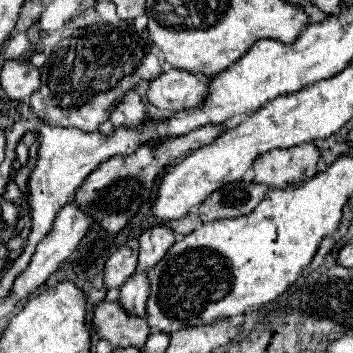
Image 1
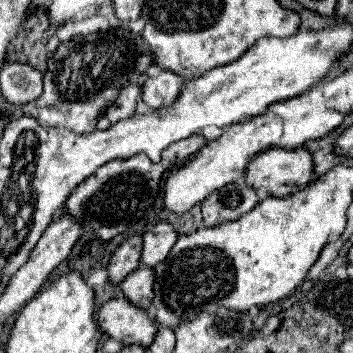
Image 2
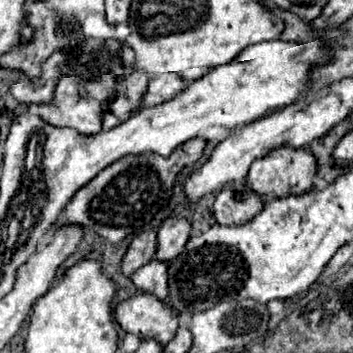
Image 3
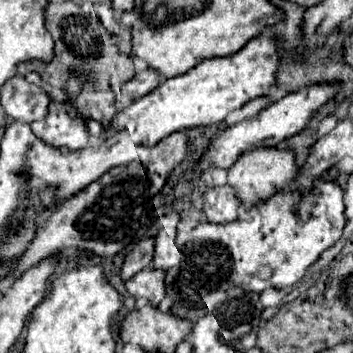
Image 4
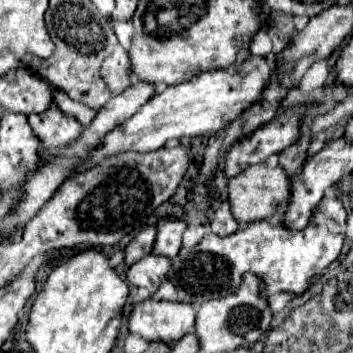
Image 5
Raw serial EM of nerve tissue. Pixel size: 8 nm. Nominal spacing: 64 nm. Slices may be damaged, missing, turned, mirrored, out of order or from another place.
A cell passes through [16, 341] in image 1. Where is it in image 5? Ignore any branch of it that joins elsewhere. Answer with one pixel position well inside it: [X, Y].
[78, 316]

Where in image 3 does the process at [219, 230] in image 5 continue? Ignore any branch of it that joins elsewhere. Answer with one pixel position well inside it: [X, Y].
[235, 205]

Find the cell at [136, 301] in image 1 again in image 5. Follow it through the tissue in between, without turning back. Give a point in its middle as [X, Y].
[150, 273]

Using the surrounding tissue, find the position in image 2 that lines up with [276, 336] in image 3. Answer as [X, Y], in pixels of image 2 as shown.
[266, 339]

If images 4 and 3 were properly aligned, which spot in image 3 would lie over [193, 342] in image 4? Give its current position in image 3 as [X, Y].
[200, 330]

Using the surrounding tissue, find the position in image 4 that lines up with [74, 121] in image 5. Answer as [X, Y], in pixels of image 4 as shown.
[77, 130]

